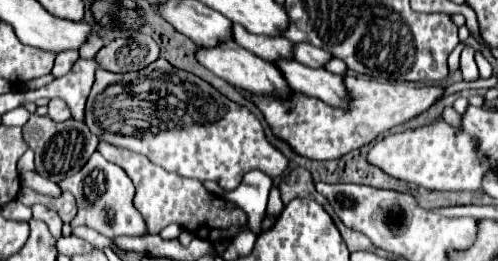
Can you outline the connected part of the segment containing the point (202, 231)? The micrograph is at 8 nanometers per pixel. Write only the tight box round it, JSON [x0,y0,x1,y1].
[97,142,247,242]

